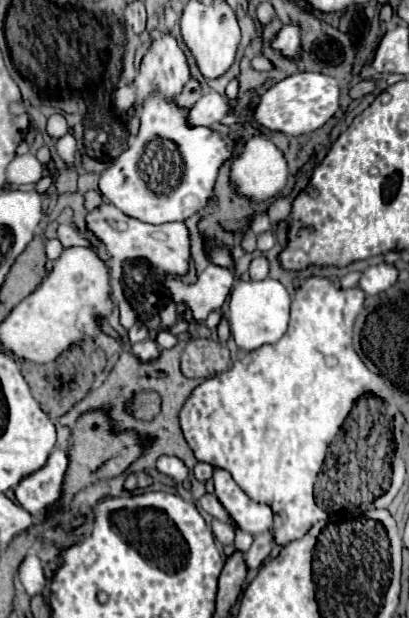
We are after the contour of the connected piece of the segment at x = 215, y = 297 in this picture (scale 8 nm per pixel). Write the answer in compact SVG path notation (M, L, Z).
M209 265L199 279L191 285L185 285L177 277L167 277L165 287L175 301L183 301L193 311L197 321L205 321L211 311L219 311L233 287L233 273L229 269Z

